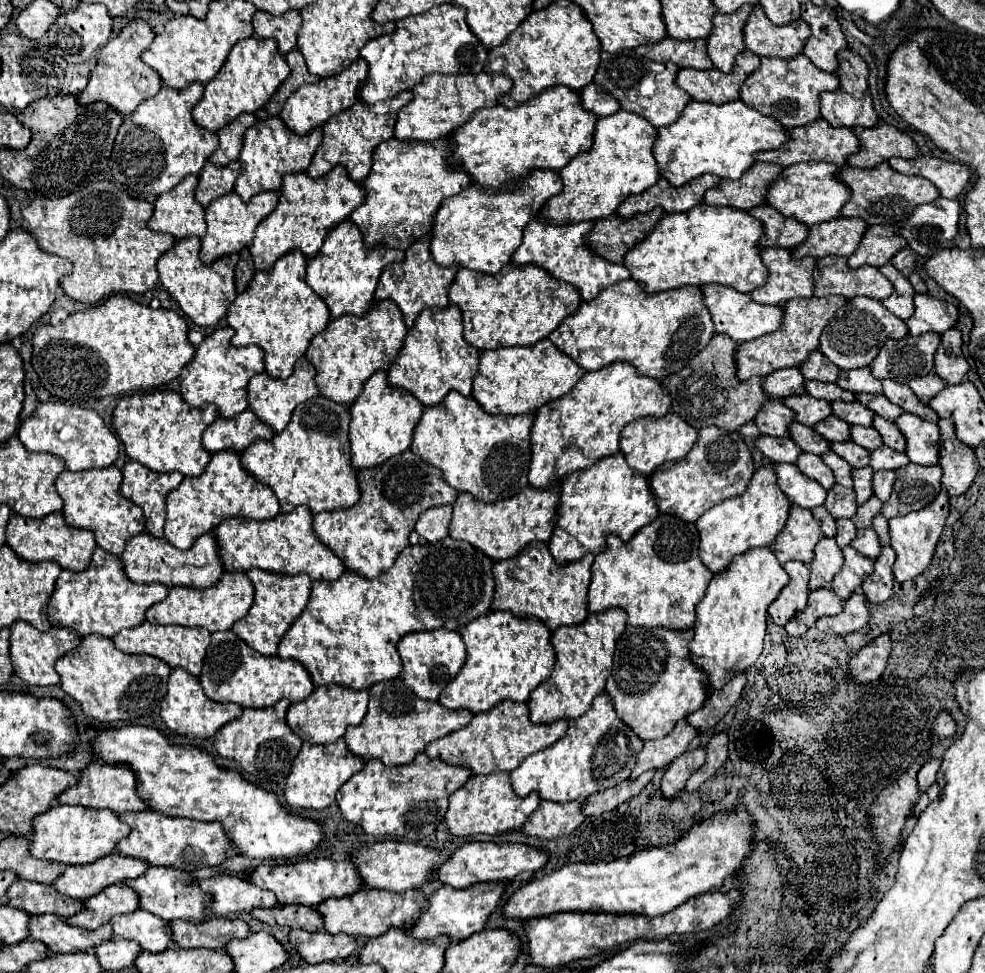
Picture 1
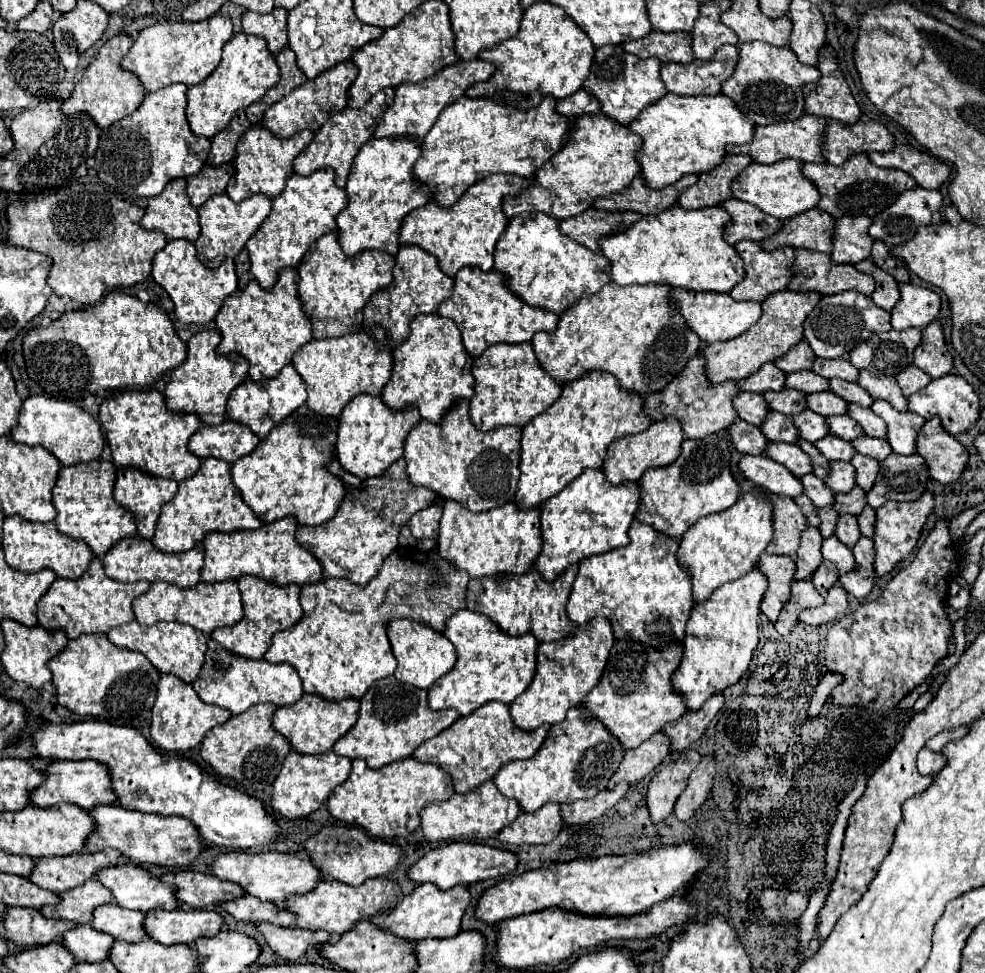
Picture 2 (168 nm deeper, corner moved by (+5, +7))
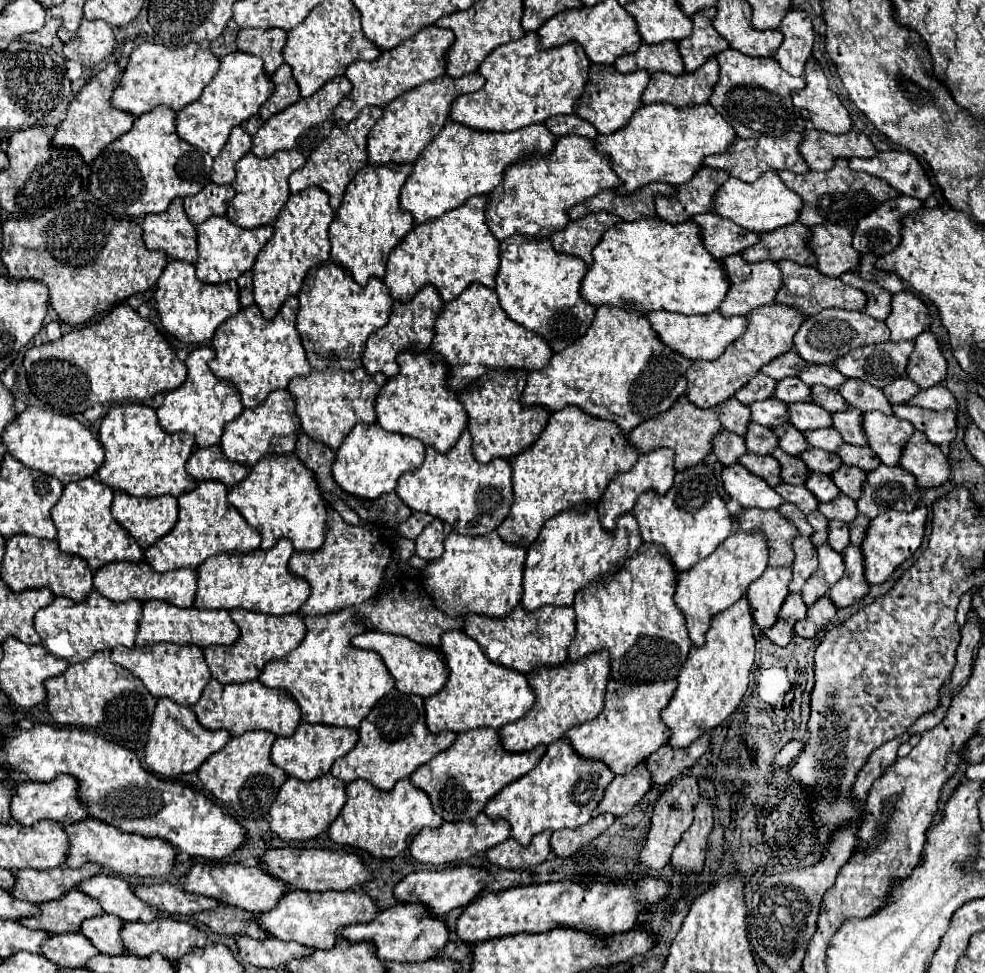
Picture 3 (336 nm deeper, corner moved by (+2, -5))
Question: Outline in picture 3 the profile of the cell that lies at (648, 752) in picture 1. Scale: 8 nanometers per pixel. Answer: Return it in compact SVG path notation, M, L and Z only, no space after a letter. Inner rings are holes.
M641 762L629 774L613 778L593 814L597 816L609 812L613 816L625 816L627 812L631 812L635 804L641 802L641 798L649 792L649 788L651 788L651 778L647 774L645 764Z

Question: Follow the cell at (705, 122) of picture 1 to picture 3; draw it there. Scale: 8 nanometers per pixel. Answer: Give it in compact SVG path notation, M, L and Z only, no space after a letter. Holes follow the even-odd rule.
M655 102L635 110L631 120L617 132L595 138L595 148L599 154L611 160L611 168L621 178L621 186L615 188L617 194L631 194L645 186L647 182L667 182L673 186L685 184L703 166L703 158L711 154L721 154L735 140L731 124L725 122L715 108L707 104L675 108L671 104Z

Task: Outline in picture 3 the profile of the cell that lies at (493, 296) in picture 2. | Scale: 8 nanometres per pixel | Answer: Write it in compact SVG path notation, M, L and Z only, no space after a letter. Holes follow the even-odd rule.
M471 284L459 298L445 304L435 320L435 338L431 350L447 362L447 388L463 392L469 384L477 384L481 376L493 370L535 372L547 366L551 348L531 330L515 324L501 308L495 290L483 284Z

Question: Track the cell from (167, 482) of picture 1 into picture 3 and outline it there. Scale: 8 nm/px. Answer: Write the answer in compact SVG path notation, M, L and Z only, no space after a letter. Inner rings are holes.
M115 492L111 514L145 550L175 526L177 498L131 498L129 494Z

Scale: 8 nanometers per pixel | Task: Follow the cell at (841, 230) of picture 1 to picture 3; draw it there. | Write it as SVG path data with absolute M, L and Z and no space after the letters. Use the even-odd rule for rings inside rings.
M801 222L763 232L759 236L759 242L743 250L741 256L747 262L793 260L801 266L815 266L815 256L807 250L807 226L803 226Z

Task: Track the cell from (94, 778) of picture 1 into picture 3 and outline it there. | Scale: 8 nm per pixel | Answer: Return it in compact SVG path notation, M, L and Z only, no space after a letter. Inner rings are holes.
M57 776L53 782L21 782L13 786L13 798L11 798L11 816L21 826L31 826L39 820L55 820L59 824L75 824L79 820L87 818L87 810L79 806L79 800L75 798L75 778Z

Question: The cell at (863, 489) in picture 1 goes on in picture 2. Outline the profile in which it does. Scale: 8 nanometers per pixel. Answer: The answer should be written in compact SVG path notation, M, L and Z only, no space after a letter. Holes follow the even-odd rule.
M832 462L826 484L834 492L850 492L856 486L856 468L850 462Z

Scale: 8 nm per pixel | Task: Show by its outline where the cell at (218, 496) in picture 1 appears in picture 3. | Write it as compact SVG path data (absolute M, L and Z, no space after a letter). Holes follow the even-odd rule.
M207 480L197 482L197 486L181 494L179 498L179 520L175 528L159 538L155 544L151 544L143 560L155 570L155 572L167 572L177 568L199 568L209 556L229 552L229 554L249 554L259 548L261 536L255 528L251 528L245 518L227 502L227 490L221 482Z

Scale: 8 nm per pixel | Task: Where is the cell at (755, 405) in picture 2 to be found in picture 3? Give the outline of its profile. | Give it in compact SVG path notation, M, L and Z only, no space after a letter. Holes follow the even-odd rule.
M727 398L725 402L721 402L717 408L717 414L719 414L719 420L721 420L721 426L729 432L735 432L739 436L745 434L745 428L749 424L749 416L751 412L747 410L747 406L743 406L739 400L735 398Z

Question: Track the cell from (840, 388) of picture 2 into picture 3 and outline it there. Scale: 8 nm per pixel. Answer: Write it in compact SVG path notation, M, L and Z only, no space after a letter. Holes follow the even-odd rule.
M811 386L811 402L825 408L827 412L835 412L835 410L845 410L847 404L843 402L843 398L839 398L831 388L825 386Z

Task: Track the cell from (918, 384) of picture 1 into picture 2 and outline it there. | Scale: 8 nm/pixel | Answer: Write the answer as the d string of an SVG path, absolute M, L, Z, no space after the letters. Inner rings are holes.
M908 366L908 370L902 370L900 374L896 374L896 382L906 396L920 392L924 386L930 384L930 380L932 378L924 370L920 370L918 366Z

